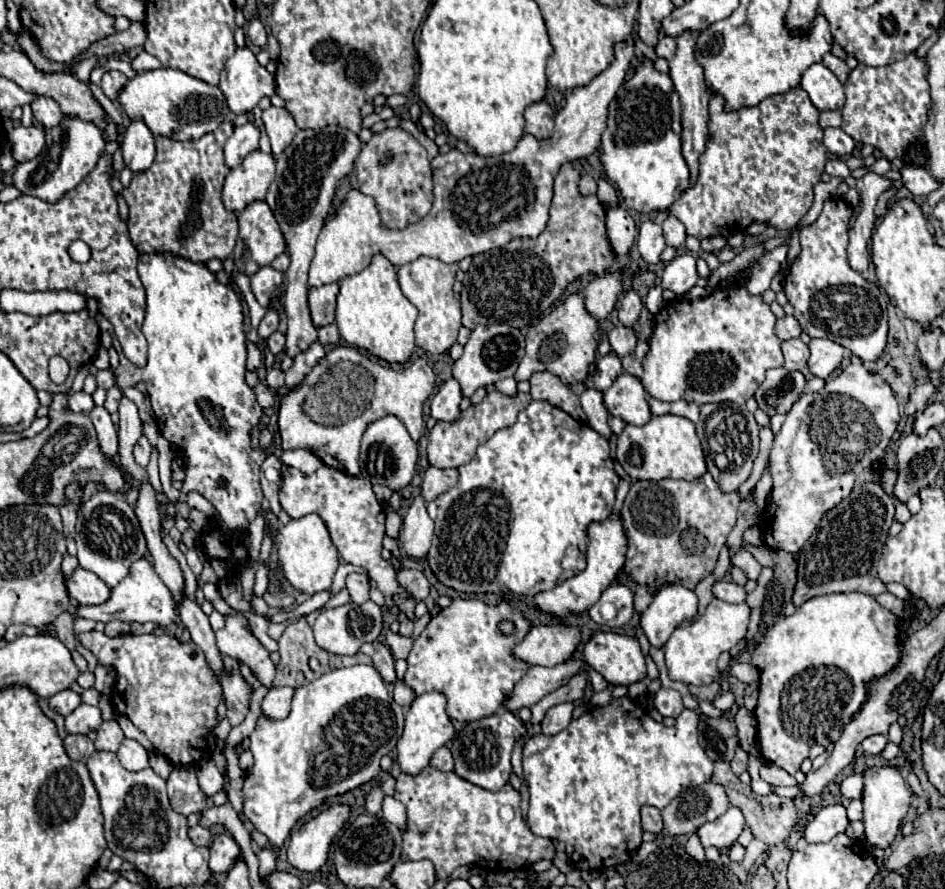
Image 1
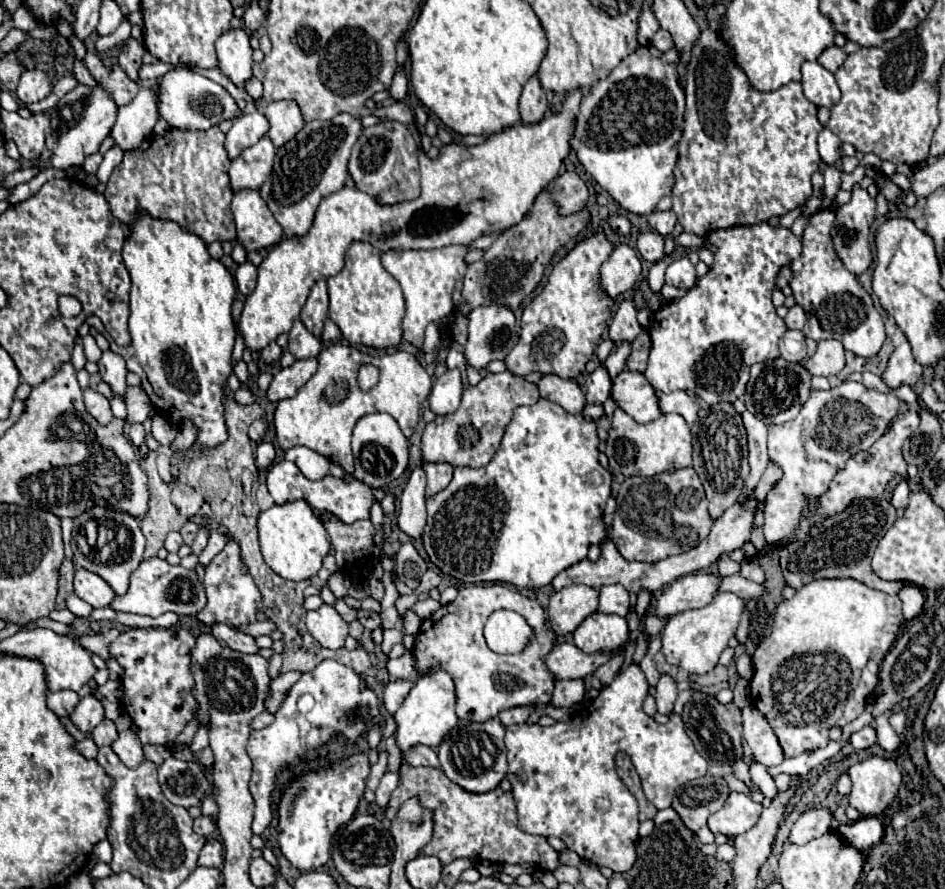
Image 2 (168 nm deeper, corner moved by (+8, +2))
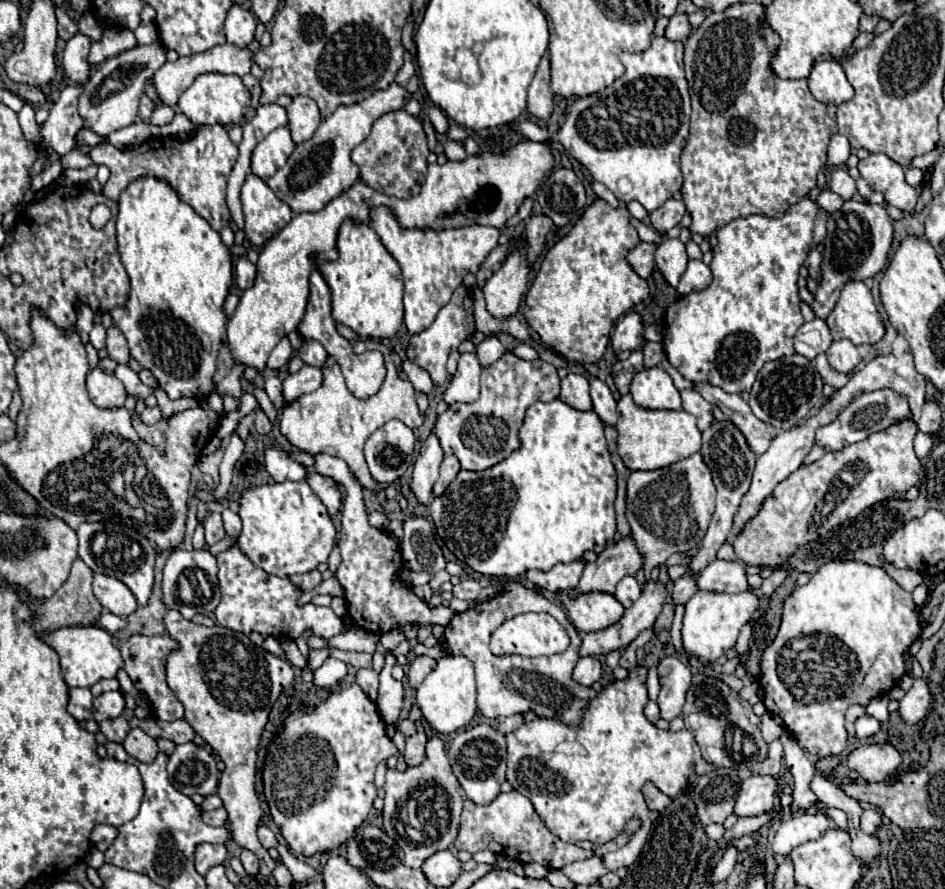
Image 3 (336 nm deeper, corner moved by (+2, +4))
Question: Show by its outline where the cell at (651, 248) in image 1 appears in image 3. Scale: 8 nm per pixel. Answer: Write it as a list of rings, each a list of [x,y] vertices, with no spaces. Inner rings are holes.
[[[677,238],[663,240],[661,244],[657,244],[655,262],[657,262],[657,268],[661,270],[661,274],[665,276],[665,280],[675,288],[681,274],[685,272],[687,262],[689,262],[687,252],[685,252],[685,244]]]

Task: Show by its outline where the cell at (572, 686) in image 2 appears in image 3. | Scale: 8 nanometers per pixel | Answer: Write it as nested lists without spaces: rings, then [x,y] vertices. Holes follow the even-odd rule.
[[[593,656],[581,658],[573,670],[573,680],[581,686],[593,686],[593,682],[597,682],[601,678],[601,662]]]

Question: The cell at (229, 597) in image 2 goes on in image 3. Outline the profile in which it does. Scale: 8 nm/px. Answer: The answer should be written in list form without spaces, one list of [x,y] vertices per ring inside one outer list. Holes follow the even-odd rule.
[[[231,508],[223,510],[223,524],[227,536],[233,540],[231,548],[219,554],[219,590],[221,590],[221,602],[217,606],[217,624],[223,628],[229,628],[233,632],[259,632],[263,636],[279,638],[285,636],[296,640],[301,636],[303,628],[311,628],[315,636],[321,636],[325,640],[337,636],[343,632],[343,620],[327,606],[313,606],[307,604],[299,608],[297,601],[300,598],[299,589],[295,588],[289,580],[277,578],[273,574],[267,574],[263,568],[255,566],[249,556],[239,550],[239,532],[241,532],[241,518]]]

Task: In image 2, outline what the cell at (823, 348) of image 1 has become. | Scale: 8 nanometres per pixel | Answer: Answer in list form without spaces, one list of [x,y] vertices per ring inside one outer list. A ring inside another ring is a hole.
[[[837,340],[819,342],[817,354],[807,360],[807,370],[815,376],[833,376],[845,366],[845,350]]]

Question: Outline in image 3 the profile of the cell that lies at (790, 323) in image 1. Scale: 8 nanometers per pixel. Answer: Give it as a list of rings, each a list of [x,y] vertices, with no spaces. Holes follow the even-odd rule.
[[[847,200],[841,206],[841,210],[829,214],[827,216],[827,238],[825,238],[825,260],[823,260],[823,282],[821,282],[819,290],[813,294],[813,302],[809,304],[815,318],[827,318],[829,316],[831,308],[835,306],[835,302],[839,298],[839,288],[847,280],[865,280],[865,278],[875,276],[879,270],[883,270],[887,266],[887,254],[889,254],[891,242],[893,242],[893,220],[885,212],[885,206]]]

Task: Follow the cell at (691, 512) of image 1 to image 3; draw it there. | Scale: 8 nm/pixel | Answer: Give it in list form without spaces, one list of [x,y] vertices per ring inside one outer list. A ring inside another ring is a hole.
[[[693,454],[693,456],[689,456],[681,462],[675,462],[667,468],[659,468],[659,470],[653,470],[653,472],[631,472],[631,476],[627,480],[627,510],[625,510],[625,516],[627,516],[627,522],[631,526],[631,538],[633,538],[637,550],[643,554],[643,560],[645,560],[643,562],[645,576],[649,576],[649,572],[655,566],[665,564],[665,560],[671,554],[687,552],[693,546],[699,546],[705,532],[707,532],[713,510],[715,510],[715,486],[713,486],[709,468],[703,464],[701,454]]]

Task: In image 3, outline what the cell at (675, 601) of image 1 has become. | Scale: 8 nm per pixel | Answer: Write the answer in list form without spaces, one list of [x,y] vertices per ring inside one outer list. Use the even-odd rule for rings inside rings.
[[[713,560],[701,574],[697,576],[699,590],[717,592],[717,594],[737,594],[747,590],[745,564],[743,562],[725,562]]]

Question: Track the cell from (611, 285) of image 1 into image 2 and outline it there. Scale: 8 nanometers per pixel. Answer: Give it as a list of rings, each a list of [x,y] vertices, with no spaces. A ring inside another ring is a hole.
[[[619,244],[609,260],[601,266],[601,286],[611,298],[617,298],[619,294],[633,288],[639,276],[641,260],[637,252],[627,244]]]

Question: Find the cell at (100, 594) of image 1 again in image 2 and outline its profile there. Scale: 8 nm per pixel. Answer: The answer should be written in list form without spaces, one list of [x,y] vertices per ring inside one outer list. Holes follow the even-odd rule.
[[[79,568],[73,584],[75,584],[75,594],[87,604],[91,604],[93,608],[107,608],[115,598],[113,588],[101,576],[89,570]]]

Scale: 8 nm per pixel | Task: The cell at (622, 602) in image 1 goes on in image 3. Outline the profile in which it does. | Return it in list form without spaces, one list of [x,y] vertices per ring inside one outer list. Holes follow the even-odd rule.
[[[625,576],[619,584],[617,584],[617,590],[615,590],[615,598],[625,606],[625,608],[631,608],[631,604],[641,596],[641,586],[639,582],[635,580],[635,576]]]

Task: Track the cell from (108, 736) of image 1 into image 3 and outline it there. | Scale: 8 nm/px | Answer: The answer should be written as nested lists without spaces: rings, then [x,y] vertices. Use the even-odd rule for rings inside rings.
[[[123,716],[119,718],[113,718],[113,720],[103,720],[101,724],[101,732],[103,736],[109,740],[109,742],[123,742],[127,732],[129,732],[129,724]]]

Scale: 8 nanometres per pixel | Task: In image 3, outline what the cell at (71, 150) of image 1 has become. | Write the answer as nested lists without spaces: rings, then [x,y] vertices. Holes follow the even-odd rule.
[[[159,42],[149,46],[135,46],[133,50],[121,52],[119,56],[107,58],[95,68],[89,76],[89,82],[83,84],[79,96],[79,116],[83,118],[83,128],[93,130],[99,136],[107,136],[119,128],[125,128],[137,120],[139,96],[143,94],[143,84],[147,78],[153,78],[153,72],[165,64],[165,48]]]

